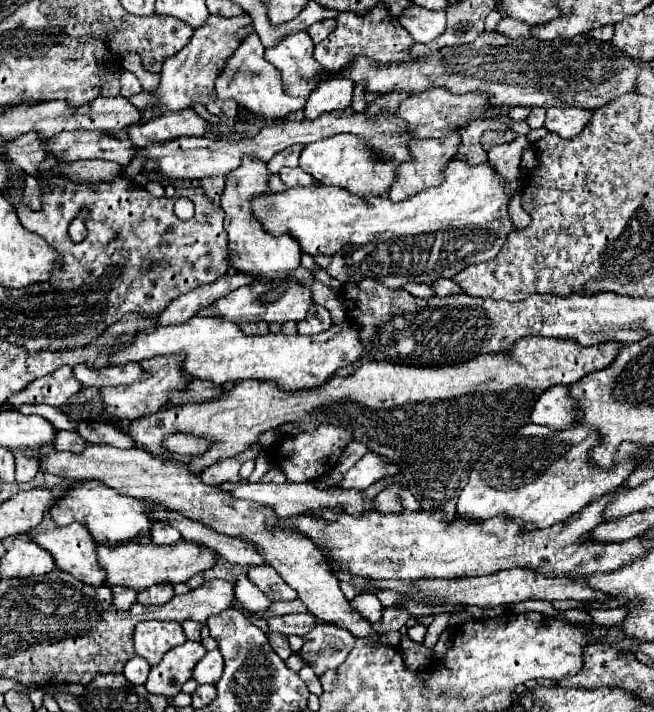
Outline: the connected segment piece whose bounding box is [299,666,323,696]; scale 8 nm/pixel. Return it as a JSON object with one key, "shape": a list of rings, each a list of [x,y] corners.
{"shape":[[[303,666],[301,672],[299,672],[299,676],[303,678],[303,682],[307,684],[307,688],[309,688],[311,694],[317,694],[317,696],[319,696],[319,694],[323,692],[323,690],[321,690],[321,682],[319,682],[319,678],[315,676],[315,672],[313,672],[309,666]]]}

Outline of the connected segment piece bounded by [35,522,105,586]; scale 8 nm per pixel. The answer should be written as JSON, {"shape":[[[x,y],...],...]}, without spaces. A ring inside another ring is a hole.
{"shape":[[[77,522],[63,528],[55,526],[53,530],[35,536],[35,542],[51,552],[59,570],[69,572],[91,586],[105,584],[105,572],[101,572],[97,560],[97,542],[85,526]]]}

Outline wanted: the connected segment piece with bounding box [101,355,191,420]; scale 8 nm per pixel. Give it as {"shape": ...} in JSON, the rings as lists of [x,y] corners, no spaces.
{"shape":[[[179,355],[157,356],[153,360],[143,360],[141,362],[143,370],[149,374],[149,378],[143,378],[135,384],[129,386],[113,386],[113,388],[101,388],[103,402],[105,402],[105,418],[129,418],[137,420],[143,416],[149,416],[153,412],[159,412],[167,400],[169,390],[185,386],[191,379],[182,370],[182,357]]]}

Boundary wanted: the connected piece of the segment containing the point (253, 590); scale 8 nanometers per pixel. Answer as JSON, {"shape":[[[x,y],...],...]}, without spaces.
{"shape":[[[245,574],[235,580],[235,598],[241,602],[243,608],[249,608],[251,612],[265,612],[271,606],[265,594],[255,584],[251,584]]]}

